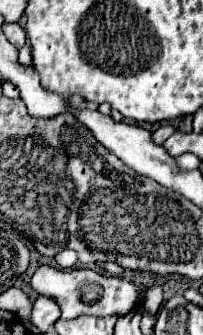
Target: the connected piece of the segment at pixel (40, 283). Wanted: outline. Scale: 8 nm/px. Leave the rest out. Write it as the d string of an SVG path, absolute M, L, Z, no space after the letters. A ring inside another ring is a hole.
M41 265L35 275L31 277L31 287L57 301L57 305L61 307L63 319L77 319L81 315L95 315L95 317L125 317L127 313L135 311L137 301L139 301L139 293L137 287L123 279L123 277L111 277L111 275L101 275L93 269L71 269L71 271L61 271L61 269L53 269L49 265Z

